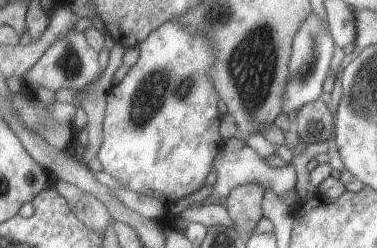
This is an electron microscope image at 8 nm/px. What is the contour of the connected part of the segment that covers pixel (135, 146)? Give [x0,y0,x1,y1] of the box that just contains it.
[97,19,224,207]

